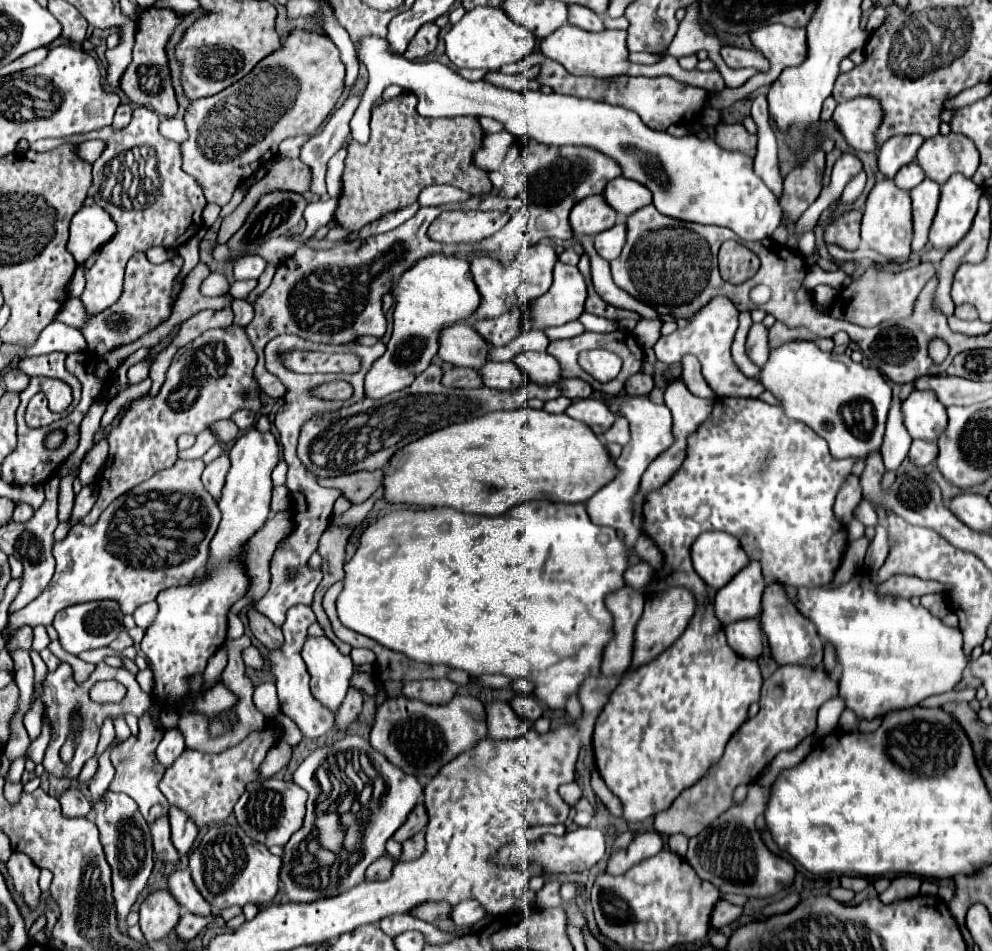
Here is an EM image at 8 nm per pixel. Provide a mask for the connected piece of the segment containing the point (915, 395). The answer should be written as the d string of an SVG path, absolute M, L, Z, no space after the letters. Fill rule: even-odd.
M913 390L901 404L903 424L911 438L937 442L947 430L947 412L931 390Z

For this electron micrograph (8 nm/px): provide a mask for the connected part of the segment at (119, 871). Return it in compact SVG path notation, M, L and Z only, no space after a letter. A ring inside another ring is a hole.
M105 792L103 800L95 804L95 824L101 832L101 844L107 862L113 868L113 896L119 914L119 928L121 932L127 932L125 916L129 914L139 892L145 888L153 868L153 846L149 838L149 826L143 820L137 802L127 794L115 794L115 792Z

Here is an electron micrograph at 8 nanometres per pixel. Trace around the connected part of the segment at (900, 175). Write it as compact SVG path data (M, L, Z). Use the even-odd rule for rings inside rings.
M917 162L913 164L907 164L905 168L901 168L895 176L895 184L901 188L901 190L913 190L921 180L925 178L921 166Z

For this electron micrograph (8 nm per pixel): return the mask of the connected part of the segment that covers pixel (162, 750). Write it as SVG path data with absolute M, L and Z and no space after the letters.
M173 728L173 730L165 730L163 734L163 740L157 748L157 758L163 766L171 766L185 750L185 736L179 728Z

